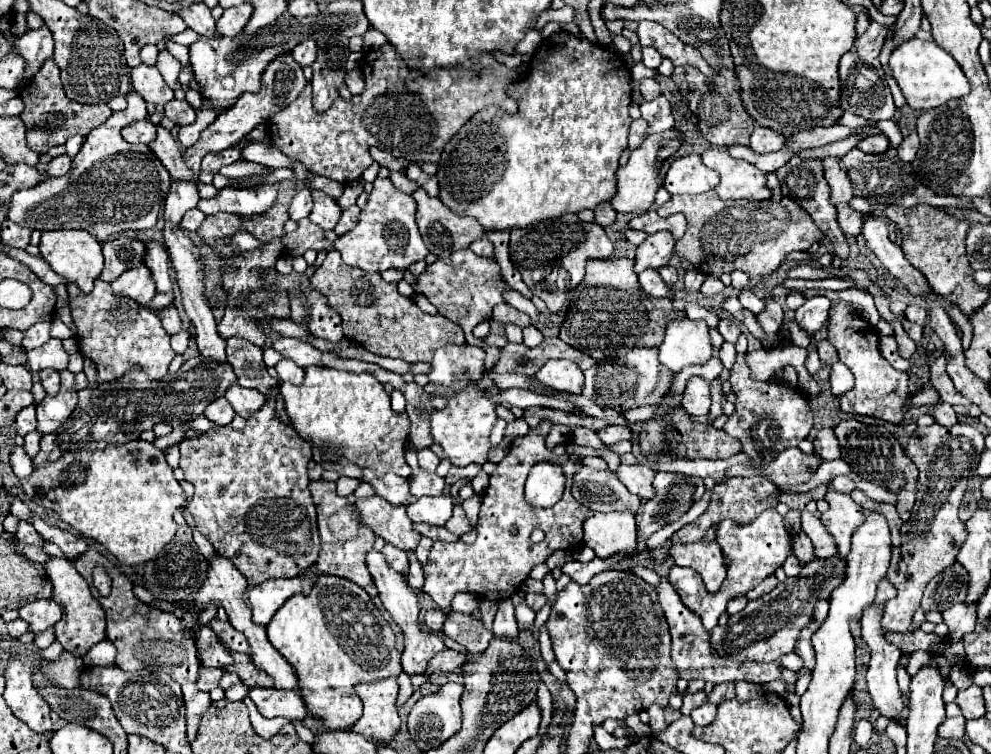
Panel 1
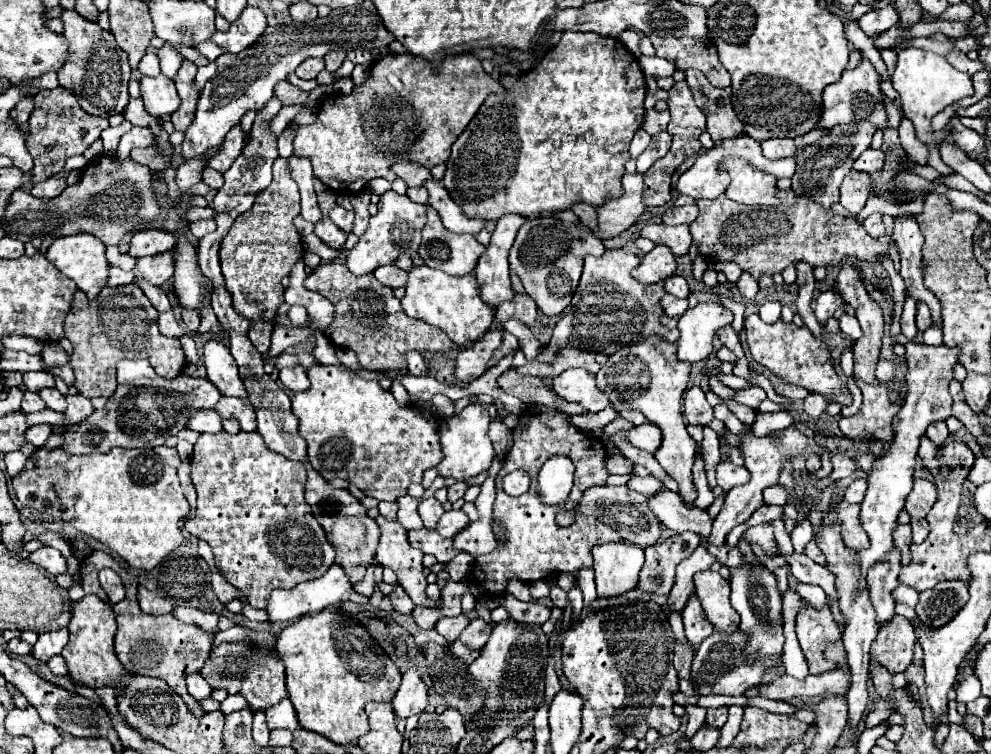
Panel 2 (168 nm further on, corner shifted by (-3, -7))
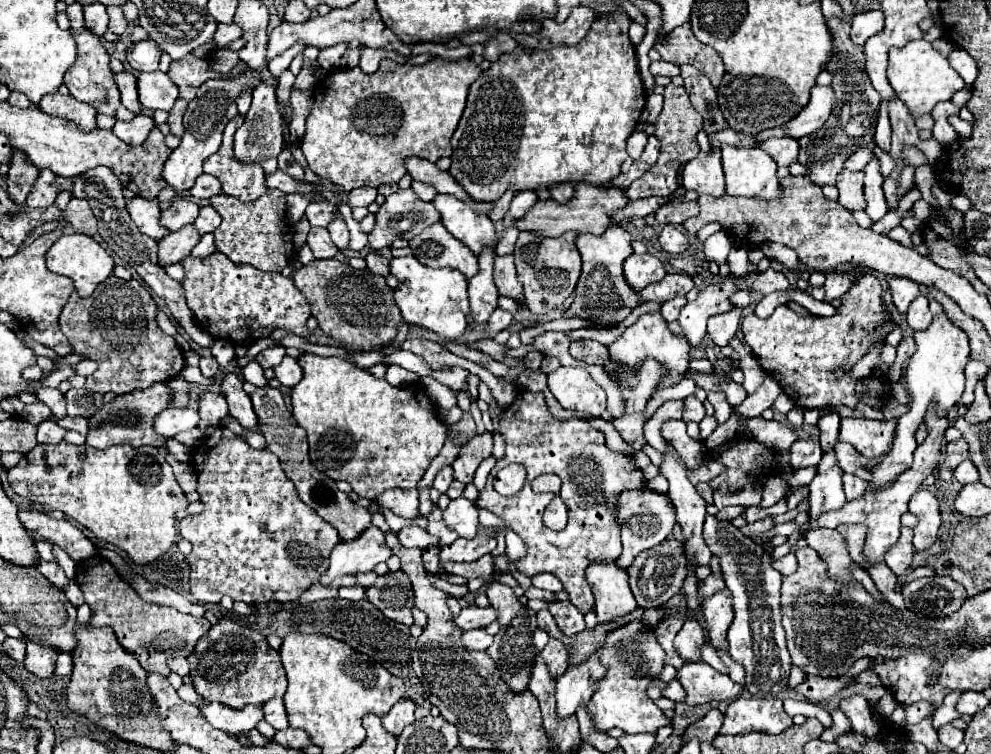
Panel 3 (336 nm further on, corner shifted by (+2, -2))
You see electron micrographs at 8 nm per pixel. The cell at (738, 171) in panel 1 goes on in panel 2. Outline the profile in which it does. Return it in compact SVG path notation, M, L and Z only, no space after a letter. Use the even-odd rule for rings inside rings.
M724 160L724 170L730 174L730 186L726 188L726 196L740 204L762 204L762 206L778 206L776 198L776 178L764 174L744 160Z

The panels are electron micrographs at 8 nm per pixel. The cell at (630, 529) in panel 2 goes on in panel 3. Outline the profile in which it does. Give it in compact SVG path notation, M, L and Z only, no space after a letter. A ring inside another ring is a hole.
M639 489L639 491L623 493L623 497L619 497L617 521L621 525L621 541L623 541L623 555L617 561L617 565L627 569L635 559L635 555L659 545L673 533L675 507L671 505L671 499L667 495L659 495L649 489Z

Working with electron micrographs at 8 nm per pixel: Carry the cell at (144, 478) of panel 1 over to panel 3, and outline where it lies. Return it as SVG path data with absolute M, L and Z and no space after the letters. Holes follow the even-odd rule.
M61 441L59 445L37 445L31 453L23 455L19 465L7 471L11 489L47 509L59 509L79 525L87 527L97 539L103 539L119 549L123 549L133 563L145 565L161 557L177 539L175 513L187 509L189 501L175 481L171 465L165 461L165 453L159 447L131 447L113 445L103 451L89 445L69 445Z

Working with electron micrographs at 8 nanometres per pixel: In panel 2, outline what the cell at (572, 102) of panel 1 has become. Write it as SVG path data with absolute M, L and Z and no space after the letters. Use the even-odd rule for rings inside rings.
M564 32L560 42L550 48L544 58L524 76L504 76L502 78L502 86L508 90L506 96L490 96L480 110L476 112L476 116L472 118L472 122L466 126L466 130L458 136L458 140L452 146L452 156L446 162L446 174L442 178L444 188L450 192L452 200L464 210L464 214L468 218L480 218L480 220L498 220L504 214L518 214L522 218L536 218L536 216L544 216L544 214L556 214L562 210L572 208L578 202L584 204L592 204L594 208L602 206L608 198L618 198L622 194L622 184L620 178L624 174L624 162L630 160L630 140L634 136L634 132L642 126L644 120L644 98L646 98L646 82L644 82L644 74L638 66L638 60L634 54L630 54L626 50L626 46L616 40L616 38L600 38L598 34L580 34L580 32Z

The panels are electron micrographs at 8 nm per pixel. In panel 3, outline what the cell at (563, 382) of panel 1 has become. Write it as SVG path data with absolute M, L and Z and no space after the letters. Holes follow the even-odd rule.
M559 367L549 373L549 391L563 409L601 415L605 411L605 391L583 367Z

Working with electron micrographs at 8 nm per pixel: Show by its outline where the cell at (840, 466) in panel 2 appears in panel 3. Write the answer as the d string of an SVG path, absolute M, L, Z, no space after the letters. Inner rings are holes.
M841 441L835 443L835 453L837 453L837 461L845 473L853 473L865 481L873 481L873 467L879 461L873 461L873 459L859 455L851 445L845 445Z

